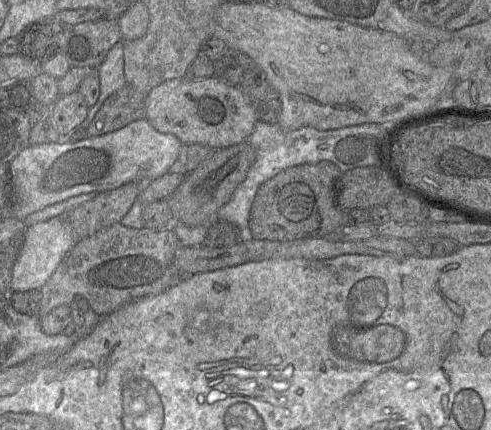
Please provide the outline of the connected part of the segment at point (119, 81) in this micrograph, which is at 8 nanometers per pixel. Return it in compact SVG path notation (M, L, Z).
M117 42L109 50L101 65L96 69L100 80L100 94L97 102L89 107L81 126L87 128L104 101L127 84L124 75L124 44Z

